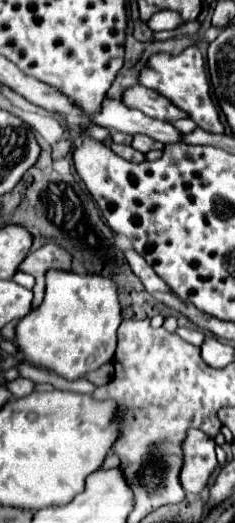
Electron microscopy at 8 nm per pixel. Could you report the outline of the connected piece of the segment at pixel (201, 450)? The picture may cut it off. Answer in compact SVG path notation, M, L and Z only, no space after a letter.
M189 430L183 440L183 466L179 480L185 492L201 492L217 466L215 440L201 430Z

